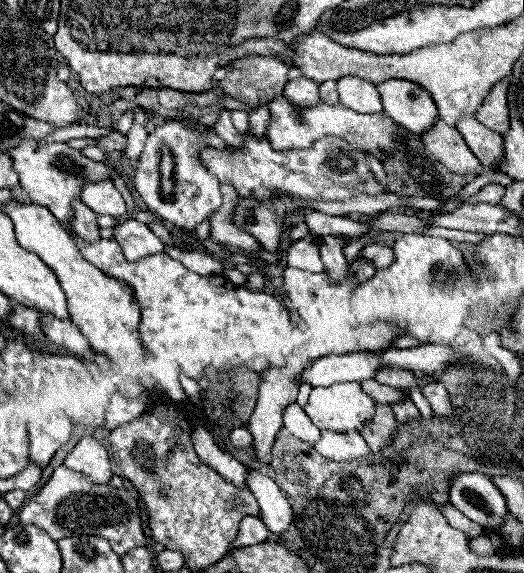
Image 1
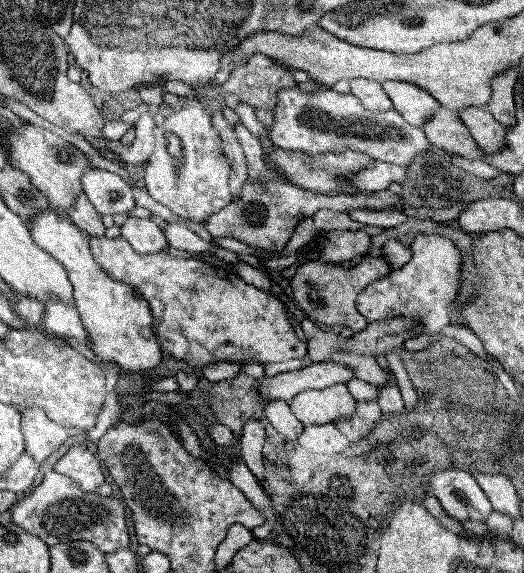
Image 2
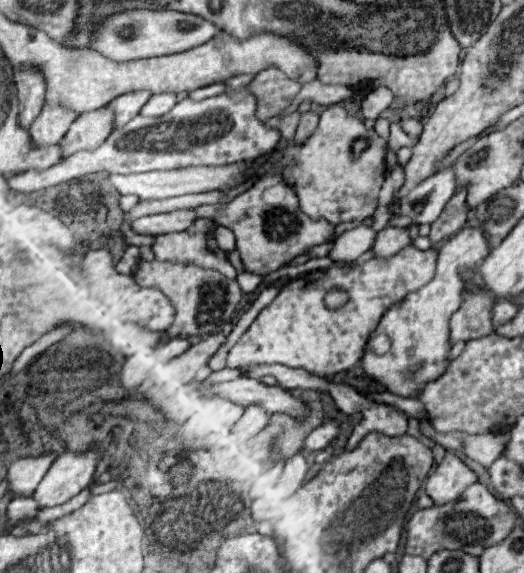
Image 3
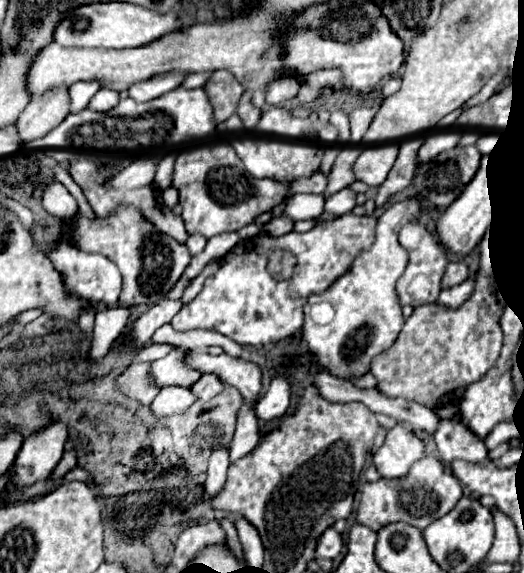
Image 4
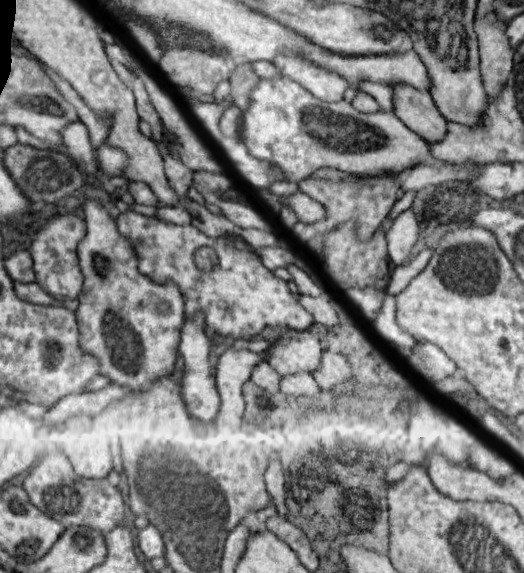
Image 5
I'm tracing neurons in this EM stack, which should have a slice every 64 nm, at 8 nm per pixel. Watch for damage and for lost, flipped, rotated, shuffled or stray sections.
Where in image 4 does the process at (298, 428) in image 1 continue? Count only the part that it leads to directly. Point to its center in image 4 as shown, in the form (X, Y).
(206, 388)

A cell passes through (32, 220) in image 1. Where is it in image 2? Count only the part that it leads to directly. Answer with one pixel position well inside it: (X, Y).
(119, 324)

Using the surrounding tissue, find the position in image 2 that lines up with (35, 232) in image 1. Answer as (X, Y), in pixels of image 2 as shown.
(45, 229)

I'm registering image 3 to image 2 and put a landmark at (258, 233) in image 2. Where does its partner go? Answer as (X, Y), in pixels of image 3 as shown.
(271, 241)

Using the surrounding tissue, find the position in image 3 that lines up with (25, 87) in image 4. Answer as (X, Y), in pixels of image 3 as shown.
(80, 98)

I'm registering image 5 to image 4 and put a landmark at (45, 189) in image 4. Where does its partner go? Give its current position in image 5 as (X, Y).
(414, 223)

